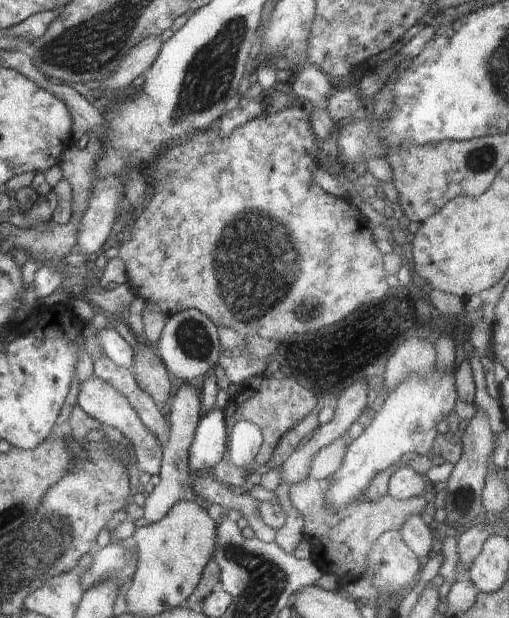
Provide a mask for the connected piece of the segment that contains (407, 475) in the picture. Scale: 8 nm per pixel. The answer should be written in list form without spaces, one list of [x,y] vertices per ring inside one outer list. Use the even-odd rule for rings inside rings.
[[[406,465],[390,475],[387,485],[387,495],[396,500],[408,500],[421,496],[423,491],[431,488],[425,477],[415,473]]]

